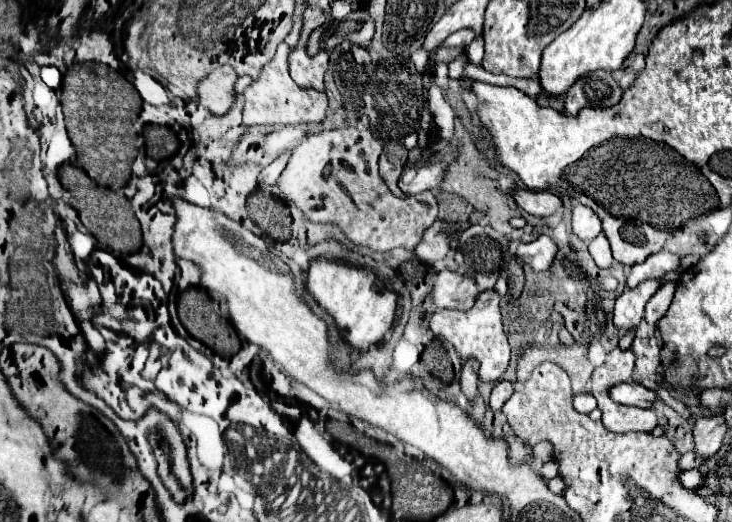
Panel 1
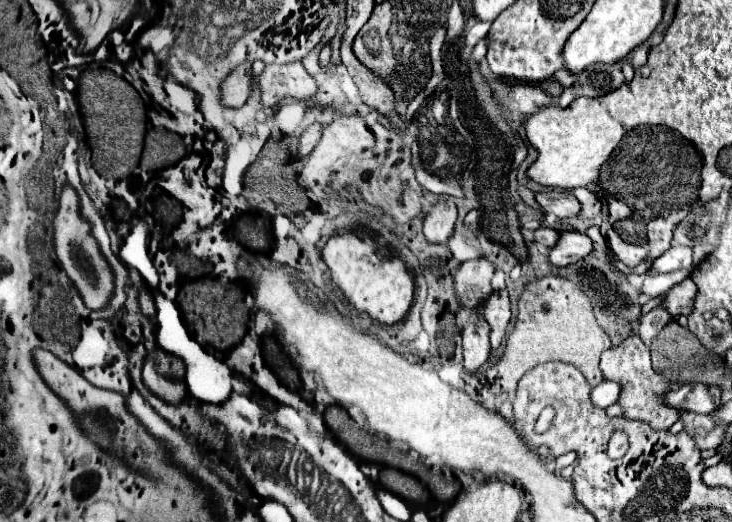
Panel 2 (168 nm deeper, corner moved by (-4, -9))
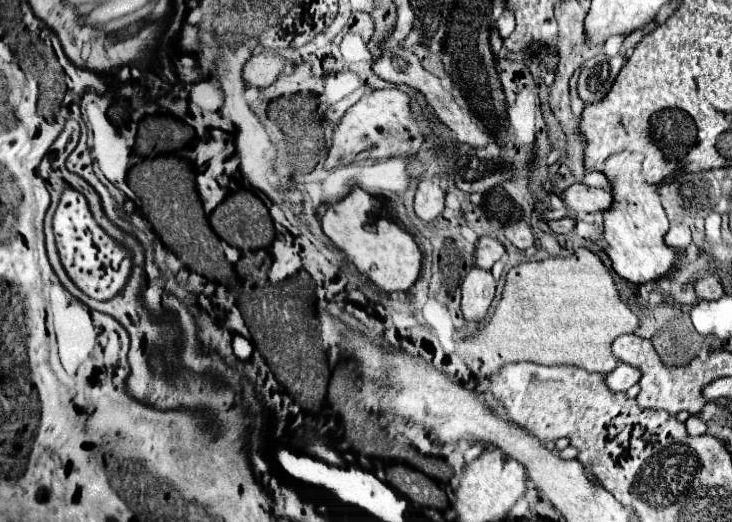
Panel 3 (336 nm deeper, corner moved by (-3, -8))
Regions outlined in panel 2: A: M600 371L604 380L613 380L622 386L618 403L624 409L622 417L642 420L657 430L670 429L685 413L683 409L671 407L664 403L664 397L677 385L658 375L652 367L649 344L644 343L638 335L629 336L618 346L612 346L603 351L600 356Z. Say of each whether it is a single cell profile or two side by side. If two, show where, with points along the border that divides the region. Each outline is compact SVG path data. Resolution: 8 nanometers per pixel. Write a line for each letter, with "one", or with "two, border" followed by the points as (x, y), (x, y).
A: one

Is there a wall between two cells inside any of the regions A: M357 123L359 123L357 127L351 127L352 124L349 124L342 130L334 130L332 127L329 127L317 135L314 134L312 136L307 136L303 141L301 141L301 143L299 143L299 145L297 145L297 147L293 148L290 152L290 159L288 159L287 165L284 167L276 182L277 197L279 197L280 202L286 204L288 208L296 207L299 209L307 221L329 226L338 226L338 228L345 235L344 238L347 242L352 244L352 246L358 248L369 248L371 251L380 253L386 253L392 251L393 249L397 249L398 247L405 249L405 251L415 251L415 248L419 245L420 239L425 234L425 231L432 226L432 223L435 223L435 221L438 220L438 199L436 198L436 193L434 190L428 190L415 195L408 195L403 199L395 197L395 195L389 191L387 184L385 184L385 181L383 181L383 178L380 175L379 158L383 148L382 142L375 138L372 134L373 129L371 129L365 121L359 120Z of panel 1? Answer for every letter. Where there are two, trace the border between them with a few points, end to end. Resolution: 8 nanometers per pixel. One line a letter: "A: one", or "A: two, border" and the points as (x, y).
A: one

